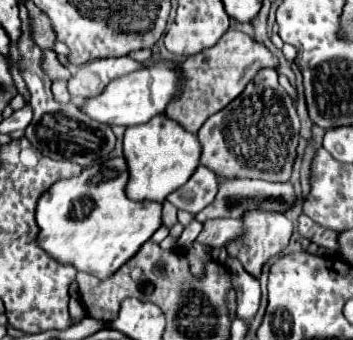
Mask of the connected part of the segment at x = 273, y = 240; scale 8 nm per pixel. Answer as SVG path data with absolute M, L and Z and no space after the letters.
M261 211L249 213L243 221L245 233L239 241L227 245L227 253L229 257L239 259L249 275L259 279L263 265L289 245L293 223L283 215Z

